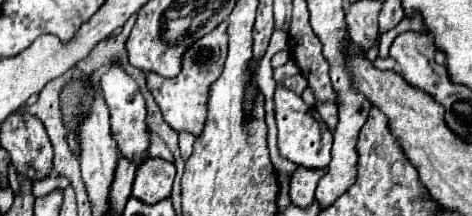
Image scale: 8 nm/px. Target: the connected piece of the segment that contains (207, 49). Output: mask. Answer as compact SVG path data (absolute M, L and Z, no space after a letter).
M224 21L214 31L210 31L208 35L204 35L192 47L186 49L186 53L182 55L182 71L176 77L168 79L168 77L162 77L152 71L146 73L150 93L154 95L164 119L176 131L190 131L194 135L198 135L202 131L202 125L206 119L208 89L222 73L224 59L226 59L226 47L228 47L228 35L226 35L226 21Z

